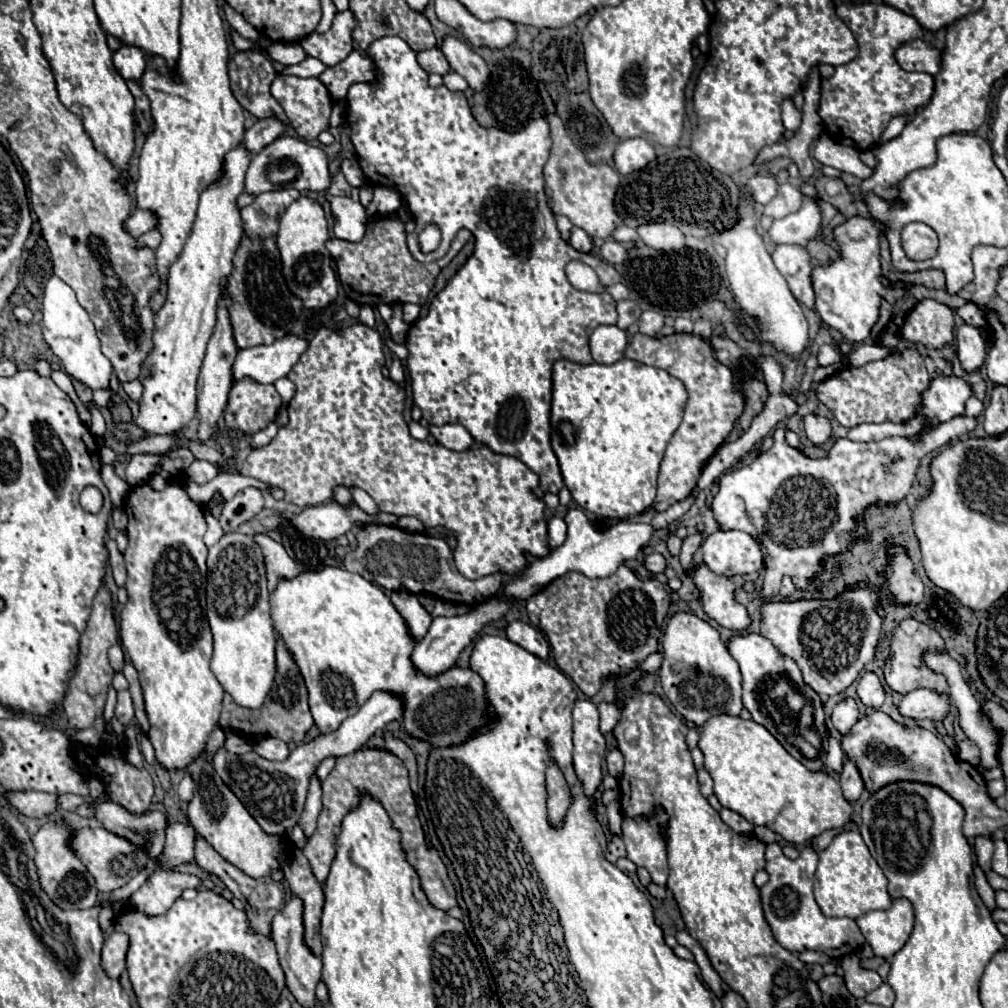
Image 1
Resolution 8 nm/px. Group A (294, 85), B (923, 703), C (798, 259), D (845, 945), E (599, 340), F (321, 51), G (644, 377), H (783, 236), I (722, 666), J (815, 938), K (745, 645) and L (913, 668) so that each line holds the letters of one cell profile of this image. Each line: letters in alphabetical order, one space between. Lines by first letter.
A
B
C
D J
E
F
G
H
I
K
L

